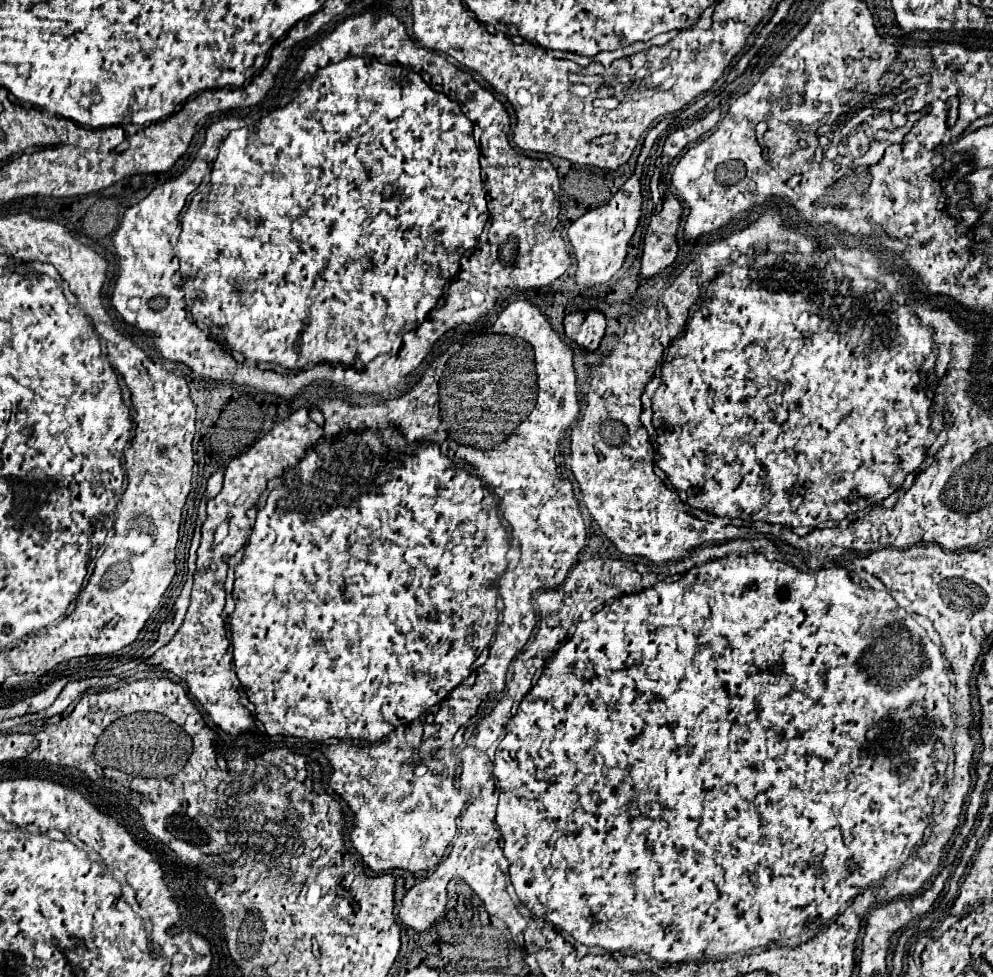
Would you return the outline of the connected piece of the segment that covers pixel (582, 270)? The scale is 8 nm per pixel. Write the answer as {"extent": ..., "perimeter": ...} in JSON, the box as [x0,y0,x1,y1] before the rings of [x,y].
{"extent":[568,118,669,287],"perimeter":[[[668,118],[663,119],[648,131],[637,159],[634,174],[618,189],[618,193],[606,205],[588,211],[586,215],[582,215],[578,221],[574,221],[570,225],[568,237],[570,237],[570,243],[572,243],[574,253],[576,253],[576,261],[578,261],[578,269],[576,269],[578,285],[584,285],[584,287],[602,285],[602,283],[610,281],[610,277],[622,267],[624,257],[626,257],[628,241],[632,239],[632,235],[634,235],[634,231],[636,231],[636,227],[640,223],[640,215],[642,215],[640,180],[644,163],[660,134],[668,127],[669,121]]]}

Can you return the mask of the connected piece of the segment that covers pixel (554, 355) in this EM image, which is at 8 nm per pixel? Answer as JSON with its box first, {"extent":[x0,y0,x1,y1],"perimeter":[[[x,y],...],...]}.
{"extent":[492,299,576,397],"perimeter":[[[514,299],[500,311],[492,325],[492,333],[496,333],[496,337],[516,337],[516,341],[528,341],[528,345],[532,345],[532,361],[536,361],[536,393],[572,393],[572,397],[576,397],[572,349],[558,337],[536,305],[526,299]]]}

